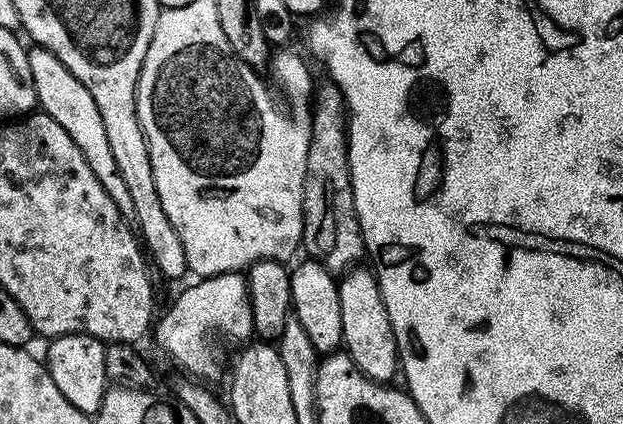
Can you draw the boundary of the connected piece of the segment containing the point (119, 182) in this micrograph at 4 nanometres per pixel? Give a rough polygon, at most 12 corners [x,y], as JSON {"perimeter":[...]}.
{"perimeter":[[48,49],[27,50],[38,107],[133,220],[92,93]]}

